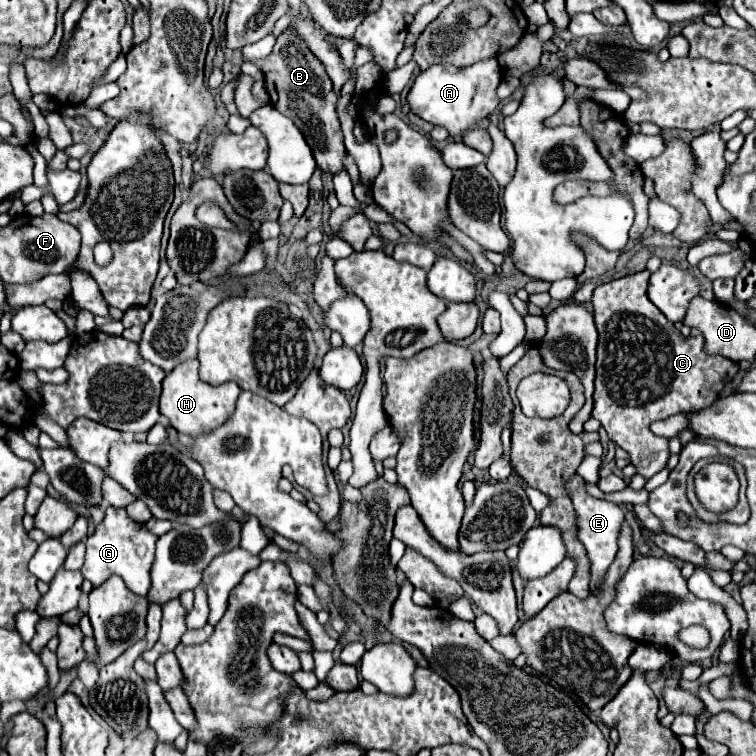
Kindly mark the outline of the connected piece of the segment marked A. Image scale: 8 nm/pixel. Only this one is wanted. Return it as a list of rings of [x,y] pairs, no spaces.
[[[494,56],[466,68],[456,68],[452,64],[434,64],[416,76],[406,100],[416,116],[434,126],[444,126],[450,136],[456,136],[476,126],[496,108],[496,88],[500,84],[500,76],[502,66]]]

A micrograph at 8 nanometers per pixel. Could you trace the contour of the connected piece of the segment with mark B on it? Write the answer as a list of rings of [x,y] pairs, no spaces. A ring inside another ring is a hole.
[[[286,28],[276,38],[272,54],[262,60],[254,60],[254,64],[264,74],[272,106],[280,110],[284,116],[288,116],[300,128],[308,146],[314,152],[318,168],[332,174],[342,170],[342,158],[346,154],[346,148],[340,130],[340,120],[336,114],[338,98],[332,92],[332,82],[324,70],[324,64],[310,52],[308,44],[294,30]]]

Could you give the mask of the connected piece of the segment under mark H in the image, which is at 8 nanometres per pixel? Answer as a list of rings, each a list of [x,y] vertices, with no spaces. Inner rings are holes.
[[[188,360],[176,366],[162,382],[160,396],[160,414],[168,418],[170,426],[180,434],[202,436],[218,426],[222,426],[234,412],[236,400],[240,394],[240,386],[236,382],[224,382],[222,386],[210,386],[198,378],[198,360]]]

